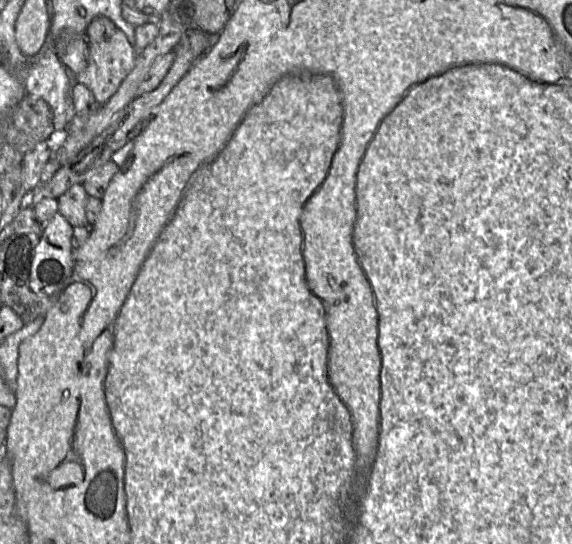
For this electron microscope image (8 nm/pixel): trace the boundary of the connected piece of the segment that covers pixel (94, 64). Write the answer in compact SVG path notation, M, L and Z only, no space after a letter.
M120 30L107 41L88 44L88 65L75 79L93 93L97 103L104 105L133 69L136 50Z

